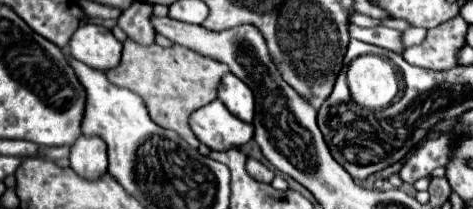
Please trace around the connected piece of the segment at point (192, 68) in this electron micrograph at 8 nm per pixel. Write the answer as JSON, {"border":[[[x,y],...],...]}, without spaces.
{"border":[[[127,40],[123,44],[121,64],[117,68],[107,70],[107,78],[111,82],[115,82],[117,86],[137,92],[143,98],[145,106],[149,108],[149,116],[155,124],[175,130],[193,148],[197,148],[199,140],[189,126],[189,116],[197,108],[203,108],[205,104],[209,104],[217,98],[217,86],[219,86],[223,74],[227,74],[227,72],[229,72],[229,66],[225,62],[207,58],[207,56],[197,54],[179,44],[161,48],[157,44],[139,46],[133,40]]]}

